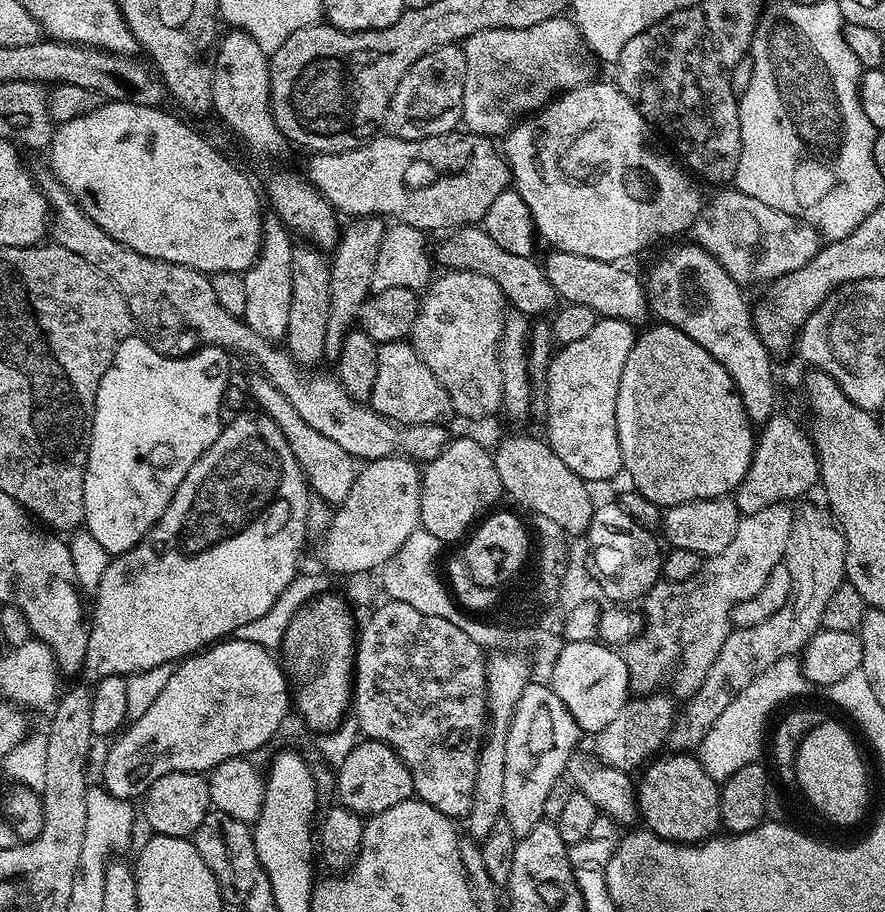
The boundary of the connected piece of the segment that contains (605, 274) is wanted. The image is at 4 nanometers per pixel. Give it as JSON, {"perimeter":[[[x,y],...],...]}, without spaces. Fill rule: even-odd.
{"perimeter":[[[555,250],[549,253],[549,256],[542,260],[542,267],[561,301],[590,306],[590,310],[594,310],[597,317],[618,318],[630,322],[633,326],[643,325],[643,320],[649,319],[648,293],[641,277],[639,280],[634,273],[627,272],[624,266],[611,260],[582,258],[582,254]]]}

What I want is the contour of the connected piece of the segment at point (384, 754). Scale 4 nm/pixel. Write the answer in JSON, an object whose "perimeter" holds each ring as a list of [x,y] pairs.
{"perimeter":[[[367,738],[357,742],[350,750],[350,754],[346,755],[345,760],[335,769],[334,792],[337,797],[340,795],[339,803],[343,807],[349,808],[351,812],[357,812],[362,818],[377,816],[382,810],[390,810],[390,806],[398,806],[398,802],[411,800],[414,796],[410,770],[402,762],[402,758],[390,745]]]}

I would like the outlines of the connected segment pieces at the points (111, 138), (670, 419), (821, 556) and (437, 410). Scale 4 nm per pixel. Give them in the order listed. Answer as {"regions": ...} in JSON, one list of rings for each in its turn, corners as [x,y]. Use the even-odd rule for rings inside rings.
{"regions":[[[[110,100],[102,102],[90,114],[82,114],[70,122],[59,125],[53,131],[52,142],[47,149],[46,155],[52,163],[51,175],[62,185],[66,191],[76,199],[76,205],[86,213],[110,238],[130,246],[130,250],[138,250],[138,254],[146,254],[146,258],[158,258],[166,262],[174,262],[182,266],[190,266],[194,270],[205,274],[217,272],[237,272],[245,273],[252,263],[256,260],[256,255],[260,253],[260,239],[262,238],[262,222],[264,216],[256,216],[256,196],[248,192],[248,180],[240,176],[236,168],[211,144],[208,140],[203,140],[194,129],[188,124],[183,124],[176,116],[164,112],[163,107],[151,108],[150,106],[138,106],[134,102],[125,100]]],[[[657,323],[655,327],[645,327],[643,329],[645,332],[641,331],[637,335],[634,346],[630,350],[630,358],[626,358],[626,370],[622,370],[622,382],[618,382],[616,421],[618,422],[618,442],[624,459],[623,471],[626,476],[628,472],[629,478],[632,479],[631,487],[635,491],[641,492],[650,502],[660,505],[661,509],[664,510],[691,500],[705,500],[706,498],[735,493],[736,487],[744,480],[754,451],[754,430],[752,434],[754,424],[753,421],[749,420],[746,410],[742,406],[742,398],[738,394],[730,374],[726,374],[722,362],[718,362],[709,352],[702,350],[702,346],[698,346],[698,342],[694,342],[694,338],[682,334],[682,330],[669,324]]],[[[803,504],[799,505],[800,509],[798,507],[795,509],[790,538],[782,561],[790,570],[790,582],[792,583],[792,593],[786,606],[782,606],[782,610],[778,610],[778,614],[766,618],[766,622],[758,622],[758,626],[733,627],[726,642],[722,642],[722,650],[718,650],[718,658],[714,658],[714,662],[710,666],[710,674],[706,674],[706,682],[702,682],[702,686],[698,686],[698,690],[693,696],[687,697],[685,704],[688,705],[677,711],[676,721],[672,723],[672,729],[668,735],[667,747],[669,749],[699,749],[702,738],[706,738],[706,734],[710,734],[710,726],[714,726],[714,722],[718,722],[718,718],[722,718],[722,710],[726,710],[726,706],[730,706],[730,702],[734,702],[734,698],[738,698],[738,694],[742,694],[742,690],[746,690],[746,686],[750,686],[750,682],[754,682],[754,678],[758,678],[758,674],[770,670],[770,666],[774,666],[774,662],[803,653],[804,647],[808,645],[808,639],[821,631],[822,614],[826,610],[826,602],[830,602],[830,598],[834,598],[834,590],[838,590],[846,580],[844,575],[846,542],[827,507],[820,505],[819,508],[816,504]]],[[[407,339],[379,345],[378,378],[374,378],[370,407],[397,424],[444,424],[454,416],[450,394]]]]}

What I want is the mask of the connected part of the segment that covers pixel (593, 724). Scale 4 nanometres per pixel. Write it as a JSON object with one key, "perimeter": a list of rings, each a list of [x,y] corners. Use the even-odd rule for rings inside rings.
{"perimeter":[[[569,640],[561,643],[558,662],[554,662],[554,674],[552,675],[550,686],[558,698],[562,698],[562,706],[570,710],[574,722],[578,722],[581,733],[595,734],[601,732],[618,715],[618,710],[630,698],[628,691],[628,671],[623,655],[615,647],[609,646],[603,642],[593,640],[583,640],[574,642]]]}

